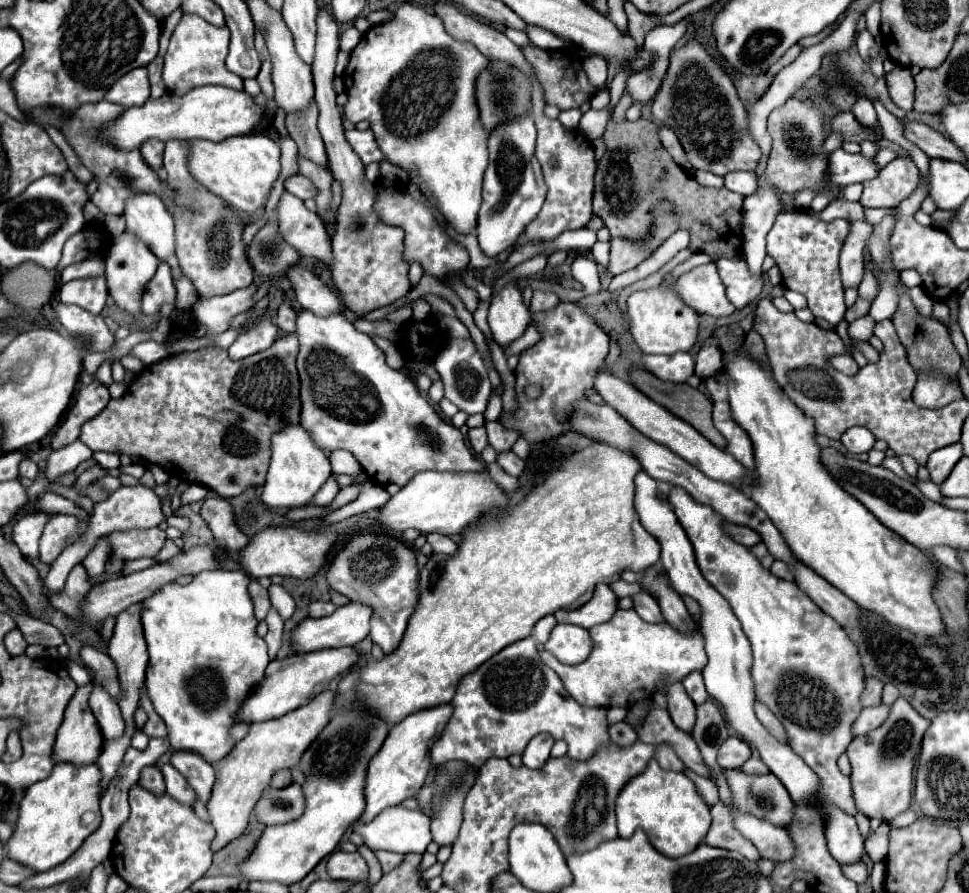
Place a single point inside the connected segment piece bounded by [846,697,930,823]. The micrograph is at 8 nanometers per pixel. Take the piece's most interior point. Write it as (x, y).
(882, 761)

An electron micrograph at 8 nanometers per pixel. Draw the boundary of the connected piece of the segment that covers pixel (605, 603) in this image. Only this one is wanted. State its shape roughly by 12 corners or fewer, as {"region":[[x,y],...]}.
{"region":[[600,583],[588,603],[556,611],[558,623],[590,629],[608,621],[618,597]]}

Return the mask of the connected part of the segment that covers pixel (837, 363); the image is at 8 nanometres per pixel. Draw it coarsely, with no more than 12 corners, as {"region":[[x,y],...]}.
{"region":[[850,353],[832,355],[828,361],[844,375],[860,369]]}

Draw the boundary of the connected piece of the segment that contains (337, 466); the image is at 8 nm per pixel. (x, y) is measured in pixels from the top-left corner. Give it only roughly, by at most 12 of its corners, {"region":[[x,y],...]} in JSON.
{"region":[[348,451],[330,453],[334,473],[356,475],[362,469]]}

